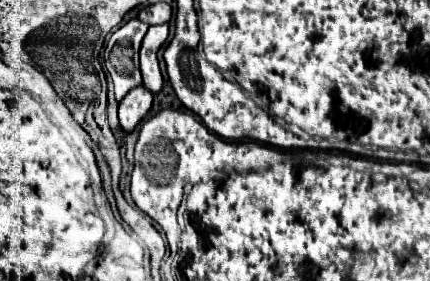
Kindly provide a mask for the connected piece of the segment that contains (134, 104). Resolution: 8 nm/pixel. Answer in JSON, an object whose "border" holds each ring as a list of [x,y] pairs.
{"border":[[[144,85],[130,89],[118,107],[120,127],[124,131],[132,131],[142,121],[142,117],[148,113],[150,107],[152,107],[152,93],[148,89],[144,89]]]}

